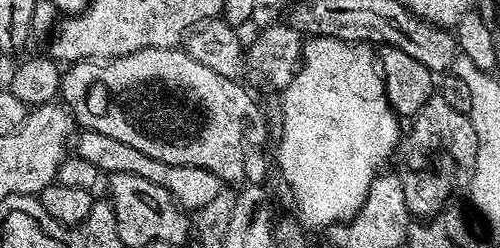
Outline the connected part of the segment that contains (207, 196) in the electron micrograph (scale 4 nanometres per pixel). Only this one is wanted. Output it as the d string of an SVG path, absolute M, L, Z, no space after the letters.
M83 130L75 138L74 153L75 156L94 163L94 167L99 169L101 174L142 175L142 179L150 179L150 183L158 183L158 187L170 191L170 195L177 205L185 211L195 211L206 207L206 203L211 203L222 192L222 182L218 179L218 175L214 175L210 171L199 169L197 165L171 165L162 163L158 159L150 159L150 155L142 155L142 151L129 147L127 143L118 143L118 139L98 135L98 131Z

